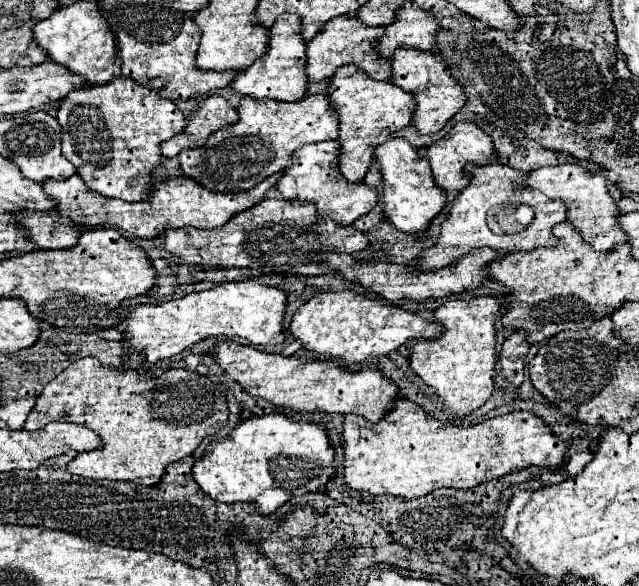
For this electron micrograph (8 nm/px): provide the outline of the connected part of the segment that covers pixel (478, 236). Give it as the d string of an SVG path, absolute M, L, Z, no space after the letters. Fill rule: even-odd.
M500 162L474 166L474 170L466 168L466 174L470 174L470 184L452 202L448 218L440 224L440 236L436 244L424 248L412 266L418 266L418 270L438 270L438 266L446 266L454 258L460 258L474 248L492 248L500 254L508 254L536 250L542 246L556 246L558 240L552 236L552 228L566 220L566 204L554 202L538 190L512 190L514 178L518 178L518 170ZM520 204L526 204L534 210L530 224L518 222L516 208Z

